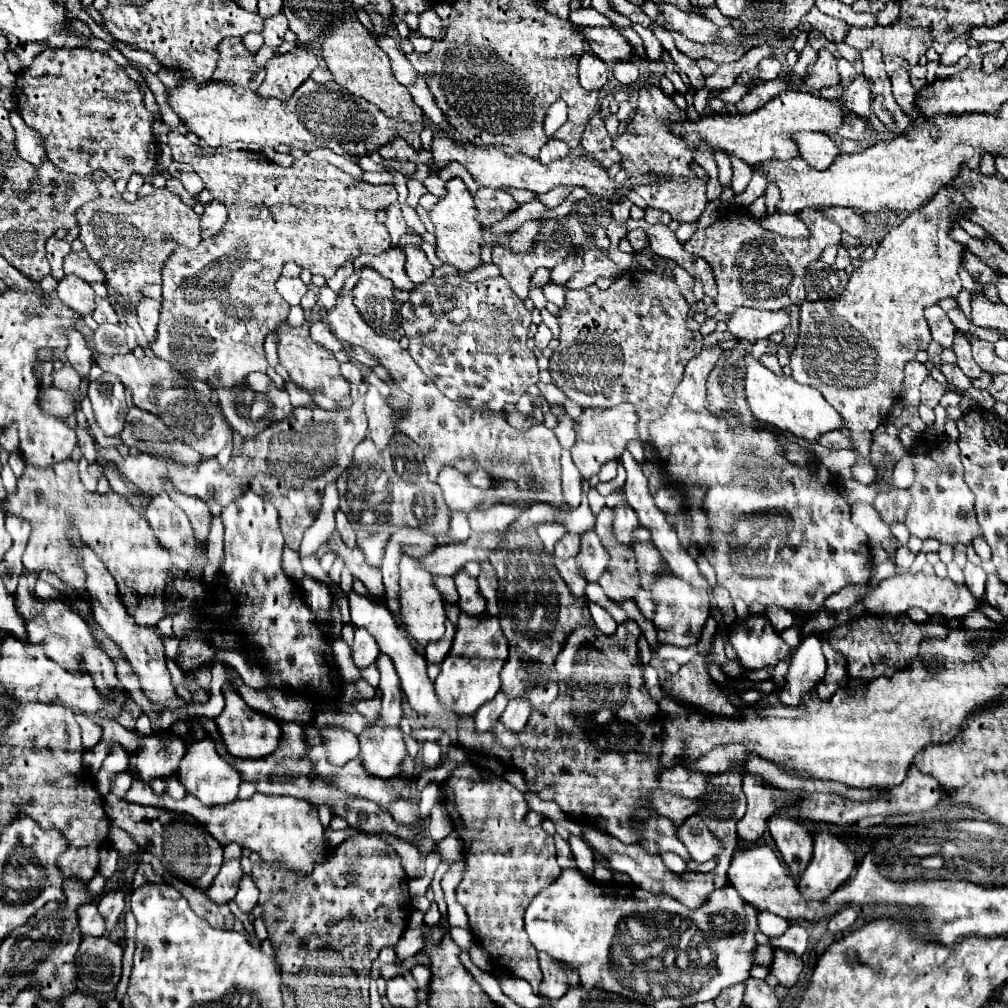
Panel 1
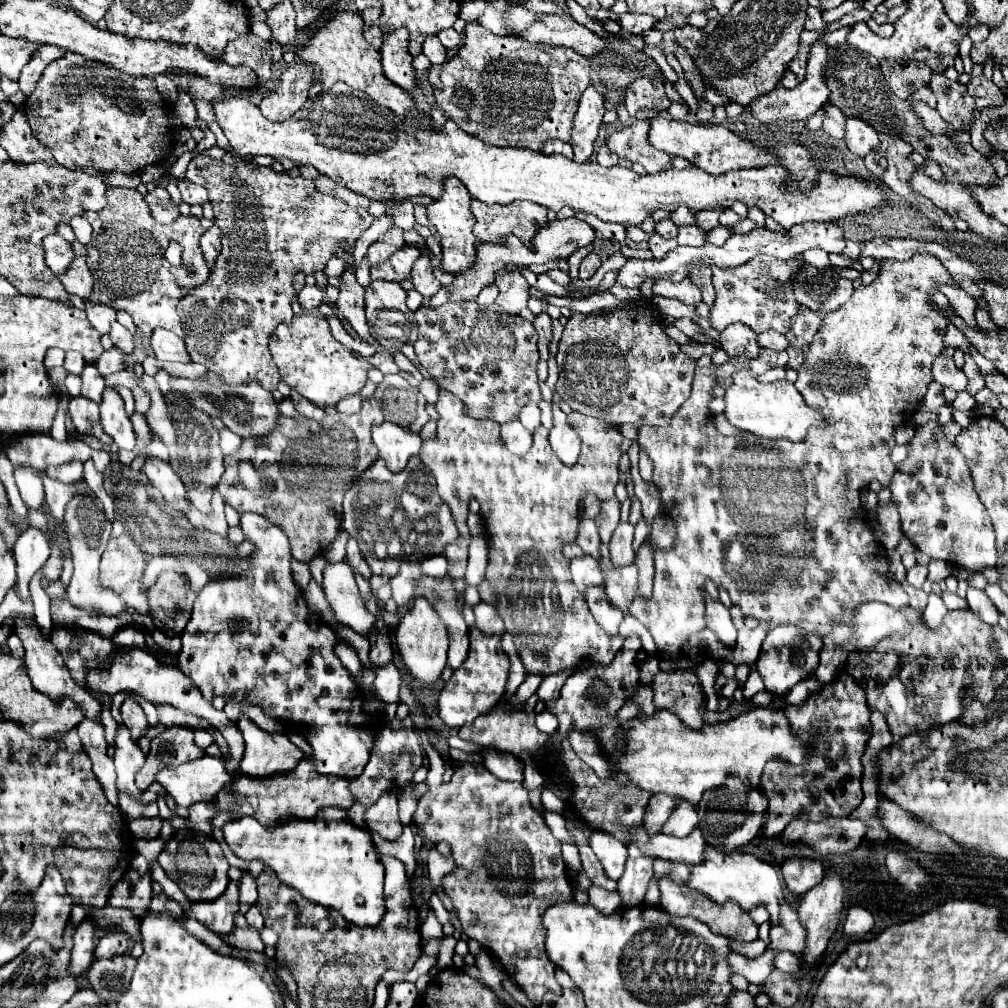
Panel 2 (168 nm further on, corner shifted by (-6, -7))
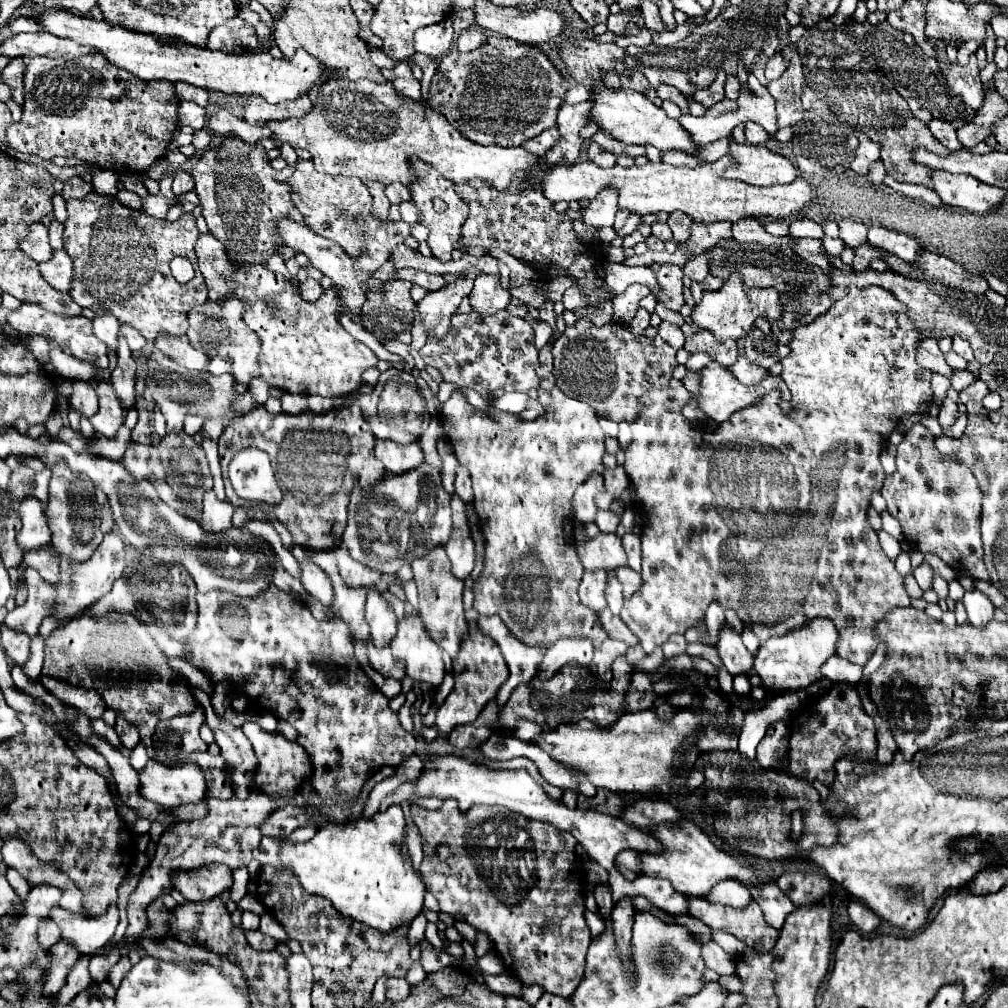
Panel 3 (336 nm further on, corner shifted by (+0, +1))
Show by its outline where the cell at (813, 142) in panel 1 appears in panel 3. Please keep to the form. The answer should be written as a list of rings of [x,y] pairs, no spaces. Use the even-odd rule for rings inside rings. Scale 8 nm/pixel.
[[[739,145],[729,147],[737,165],[729,167],[723,177],[743,179],[751,185],[787,185],[797,177],[797,167],[783,155],[769,151],[765,145]]]

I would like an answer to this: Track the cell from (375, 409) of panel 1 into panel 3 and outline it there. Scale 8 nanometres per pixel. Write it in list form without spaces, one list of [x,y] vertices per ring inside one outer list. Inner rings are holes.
[[[375,439],[375,455],[389,473],[403,473],[423,463],[423,451],[417,443],[399,445],[391,439]]]

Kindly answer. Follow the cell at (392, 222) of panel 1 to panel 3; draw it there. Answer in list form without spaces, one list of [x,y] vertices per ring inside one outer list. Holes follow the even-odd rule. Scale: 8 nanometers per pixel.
[[[393,183],[393,187],[387,187],[385,189],[385,195],[387,195],[391,203],[397,203],[397,205],[403,203],[403,201],[411,201],[411,191],[407,187],[399,185],[399,183],[397,185]]]

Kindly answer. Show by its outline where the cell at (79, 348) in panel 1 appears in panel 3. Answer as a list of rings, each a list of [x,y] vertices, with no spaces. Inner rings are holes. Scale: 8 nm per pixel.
[[[75,379],[69,403],[71,403],[73,409],[77,409],[85,417],[95,415],[95,411],[97,411],[97,393],[95,393],[95,387],[91,385],[91,381]]]

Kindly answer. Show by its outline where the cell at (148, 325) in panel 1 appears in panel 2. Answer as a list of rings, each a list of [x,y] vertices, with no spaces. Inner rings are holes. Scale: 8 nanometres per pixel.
[[[155,329],[151,335],[151,347],[155,351],[155,357],[161,361],[179,361],[179,363],[191,363],[191,357],[185,349],[185,341],[177,337],[171,331]]]

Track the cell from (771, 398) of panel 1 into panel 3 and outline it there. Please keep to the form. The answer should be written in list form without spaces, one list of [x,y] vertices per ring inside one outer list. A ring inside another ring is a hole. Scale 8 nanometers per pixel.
[[[711,361],[705,369],[701,369],[701,389],[699,389],[697,401],[699,401],[699,407],[705,411],[707,417],[715,419],[717,423],[723,423],[725,419],[729,419],[731,413],[741,411],[741,409],[745,409],[745,407],[751,407],[751,405],[759,403],[759,399],[763,399],[763,395],[767,395],[769,391],[779,391],[779,393],[781,393],[781,403],[779,403],[781,411],[791,413],[791,391],[789,391],[787,385],[783,383],[783,379],[769,375],[769,377],[765,377],[761,383],[747,387],[747,385],[739,383],[737,377],[735,377],[729,369],[725,369],[725,367],[721,367],[719,363]]]

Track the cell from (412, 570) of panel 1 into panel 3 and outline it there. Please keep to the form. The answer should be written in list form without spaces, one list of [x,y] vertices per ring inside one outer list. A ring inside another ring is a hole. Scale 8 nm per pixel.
[[[409,615],[403,617],[397,625],[397,633],[391,639],[391,655],[395,661],[403,661],[405,663],[405,671],[409,677],[417,679],[417,681],[425,681],[431,687],[437,687],[443,677],[445,677],[445,667],[443,667],[443,649],[435,643],[435,639],[431,639],[431,635],[427,633],[421,617]]]

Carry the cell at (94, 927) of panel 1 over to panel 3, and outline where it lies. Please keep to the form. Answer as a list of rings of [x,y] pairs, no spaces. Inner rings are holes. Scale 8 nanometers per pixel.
[[[59,939],[59,943],[55,943],[51,947],[51,967],[49,967],[49,973],[45,977],[45,987],[43,987],[43,993],[45,995],[55,995],[59,993],[59,989],[65,985],[65,979],[71,971],[71,967],[75,965],[75,961],[79,959],[79,951],[67,943],[65,939]]]

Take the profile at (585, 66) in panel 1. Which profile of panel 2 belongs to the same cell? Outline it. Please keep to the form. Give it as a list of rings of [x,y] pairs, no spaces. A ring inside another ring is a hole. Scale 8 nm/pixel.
[[[589,87],[579,99],[579,109],[573,119],[573,137],[571,137],[573,161],[585,163],[591,159],[593,143],[597,139],[603,115],[605,115],[603,97],[595,91],[595,87]]]

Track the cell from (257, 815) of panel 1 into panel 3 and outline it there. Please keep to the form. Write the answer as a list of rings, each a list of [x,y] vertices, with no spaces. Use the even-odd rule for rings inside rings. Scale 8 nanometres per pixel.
[[[391,805],[371,819],[351,817],[349,823],[327,823],[305,843],[263,837],[259,849],[255,849],[255,859],[261,865],[293,871],[307,893],[321,895],[329,899],[341,915],[387,933],[399,927],[399,923],[409,925],[413,921],[423,909],[427,891],[419,871],[413,869],[409,859],[403,861],[403,829],[403,811],[399,805]]]

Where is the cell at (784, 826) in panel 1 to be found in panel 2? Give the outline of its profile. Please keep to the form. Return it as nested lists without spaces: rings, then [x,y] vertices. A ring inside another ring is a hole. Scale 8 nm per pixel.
[[[789,859],[781,865],[783,881],[793,897],[805,895],[825,877],[825,867],[821,861],[813,859]]]

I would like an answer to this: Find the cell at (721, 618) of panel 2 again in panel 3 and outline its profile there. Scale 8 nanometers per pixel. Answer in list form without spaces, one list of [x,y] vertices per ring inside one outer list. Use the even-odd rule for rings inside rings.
[[[723,625],[719,629],[719,641],[717,641],[719,657],[725,665],[725,669],[731,675],[749,673],[753,669],[753,655],[747,651],[747,647],[741,641],[741,633],[735,631],[729,625]]]

